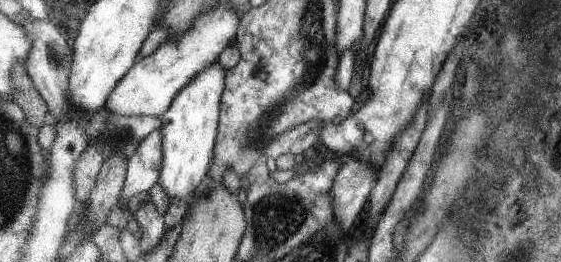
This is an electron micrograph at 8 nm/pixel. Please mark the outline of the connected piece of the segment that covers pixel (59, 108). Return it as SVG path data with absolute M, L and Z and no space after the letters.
M35 19L35 21L27 23L24 29L35 37L27 63L28 75L36 91L48 106L50 114L56 119L56 122L63 121L63 119L69 117L68 113L70 112L66 99L66 90L73 62L72 42L67 37L61 35L63 31L59 31L57 27L47 21Z

